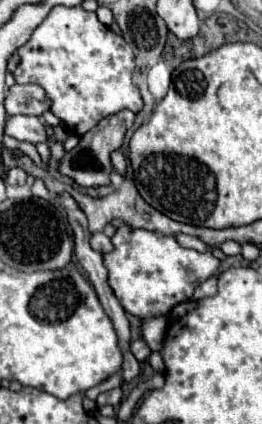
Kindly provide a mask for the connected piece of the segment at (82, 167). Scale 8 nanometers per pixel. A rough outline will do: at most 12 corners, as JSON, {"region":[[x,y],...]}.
{"region":[[117,115],[81,135],[59,163],[79,187],[111,183],[111,153],[123,145]]}

